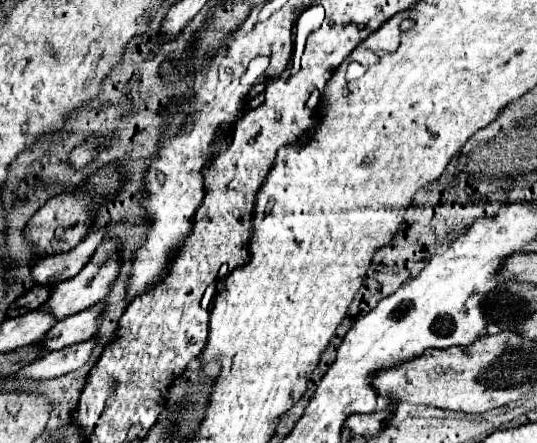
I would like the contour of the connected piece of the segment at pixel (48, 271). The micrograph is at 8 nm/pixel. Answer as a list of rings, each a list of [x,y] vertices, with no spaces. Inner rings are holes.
[[[102,229],[92,231],[76,247],[72,247],[70,251],[38,259],[36,265],[32,267],[32,275],[34,275],[36,283],[56,285],[56,283],[62,283],[64,279],[70,279],[76,273],[80,273],[82,267],[94,255],[96,247],[104,241],[104,237],[106,237],[106,233]]]

